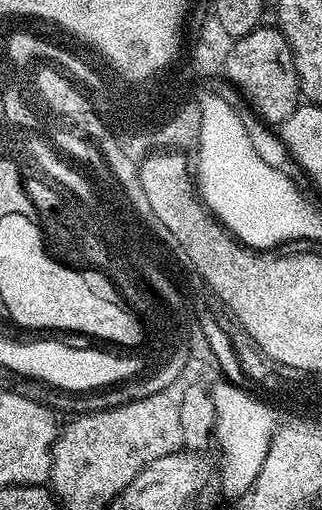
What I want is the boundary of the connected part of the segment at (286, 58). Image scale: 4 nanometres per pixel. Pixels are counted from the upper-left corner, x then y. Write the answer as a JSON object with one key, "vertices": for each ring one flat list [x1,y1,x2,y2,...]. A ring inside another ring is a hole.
{"vertices":[[258,26,250,34,239,37,230,47,230,54,226,55,226,64,222,76,236,87,241,97,248,100,252,112,269,126,278,126,294,114,294,110,302,103,298,70,294,70,294,54,290,50,290,42,280,33,277,27]]}

